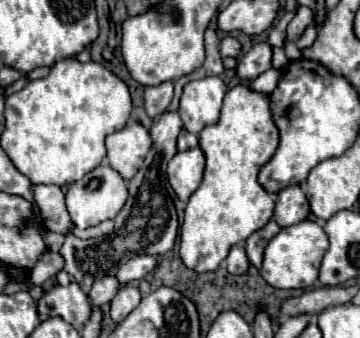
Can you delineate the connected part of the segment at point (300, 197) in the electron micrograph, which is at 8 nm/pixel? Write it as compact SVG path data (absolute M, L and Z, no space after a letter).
M288 186L282 192L278 192L276 208L274 208L274 220L278 226L294 226L302 220L306 220L310 212L310 204L306 200L306 194L300 186Z

